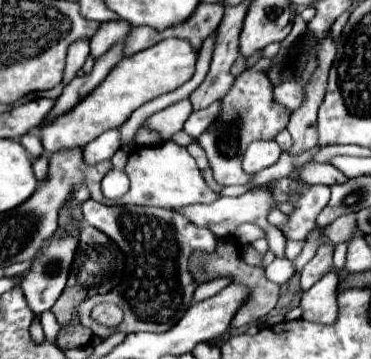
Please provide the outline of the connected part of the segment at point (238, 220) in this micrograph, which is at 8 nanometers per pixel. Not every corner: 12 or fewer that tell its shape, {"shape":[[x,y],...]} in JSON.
{"shape":[[266,188],[212,204],[172,208],[218,238],[244,222],[264,228],[277,258],[286,238],[267,220],[272,196]]}

